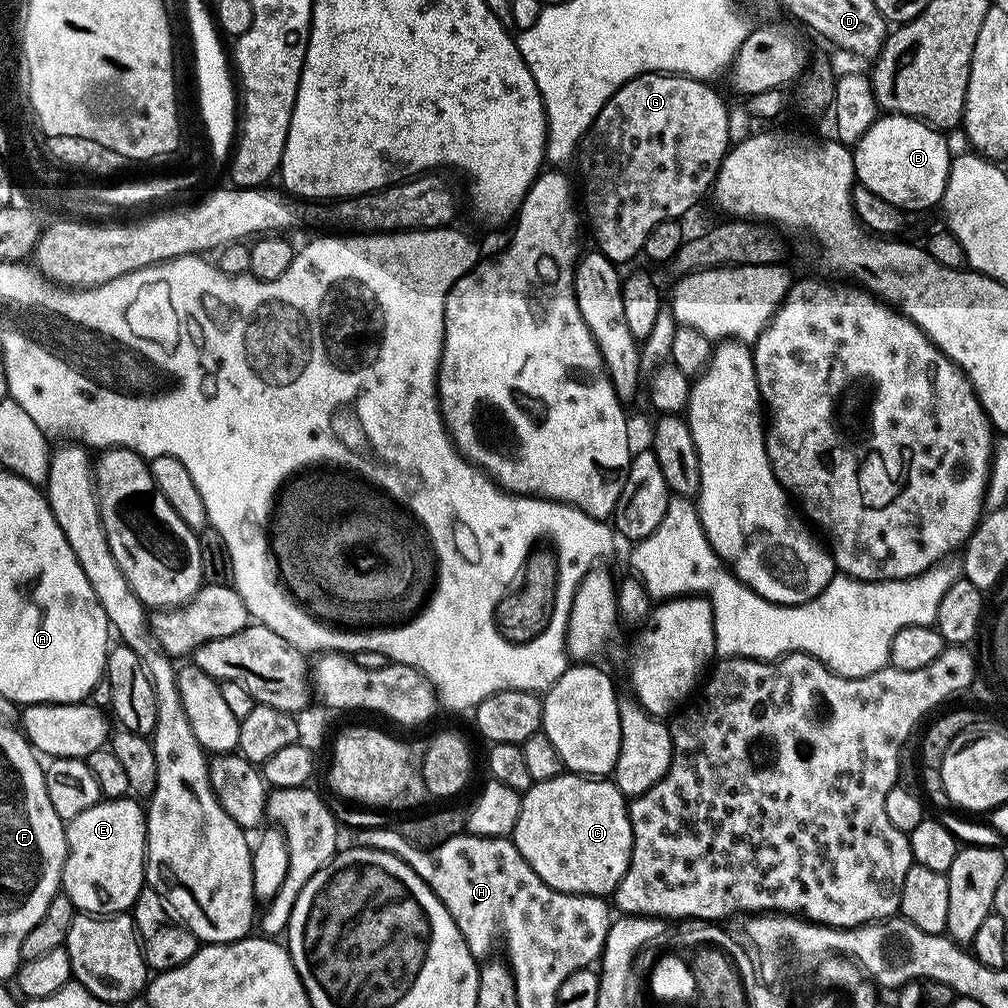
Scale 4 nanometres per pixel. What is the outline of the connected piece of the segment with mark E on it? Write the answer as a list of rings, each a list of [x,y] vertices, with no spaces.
[[[136,798],[101,799],[82,814],[67,821],[68,852],[64,856],[62,892],[84,914],[124,914],[136,903],[138,894],[146,887],[144,865],[148,846],[148,821],[141,801]]]

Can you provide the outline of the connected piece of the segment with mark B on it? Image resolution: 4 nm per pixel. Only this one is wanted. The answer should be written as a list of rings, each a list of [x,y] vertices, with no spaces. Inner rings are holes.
[[[884,114],[877,118],[862,134],[854,146],[852,161],[859,187],[874,190],[886,202],[904,209],[905,213],[934,209],[941,203],[946,190],[948,168],[953,157],[948,154],[948,144],[943,131],[931,128],[912,116]]]

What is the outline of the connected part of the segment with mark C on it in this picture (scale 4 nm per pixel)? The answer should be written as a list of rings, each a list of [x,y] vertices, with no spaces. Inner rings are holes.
[[[561,774],[549,780],[537,780],[532,788],[520,797],[520,813],[514,826],[510,839],[516,848],[526,858],[526,862],[556,892],[575,892],[578,896],[607,897],[615,893],[618,882],[626,874],[626,870],[632,861],[632,827],[628,817],[628,800],[618,791],[615,783],[608,778],[589,778],[579,774]]]

